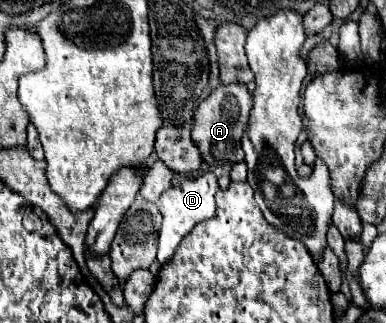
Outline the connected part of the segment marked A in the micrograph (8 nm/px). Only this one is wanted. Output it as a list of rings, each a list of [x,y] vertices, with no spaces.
[[[231,84],[231,86],[217,86],[207,100],[203,100],[195,112],[193,120],[193,142],[201,152],[201,158],[209,166],[233,166],[243,160],[241,150],[241,136],[249,122],[251,110],[251,94],[247,86]]]

